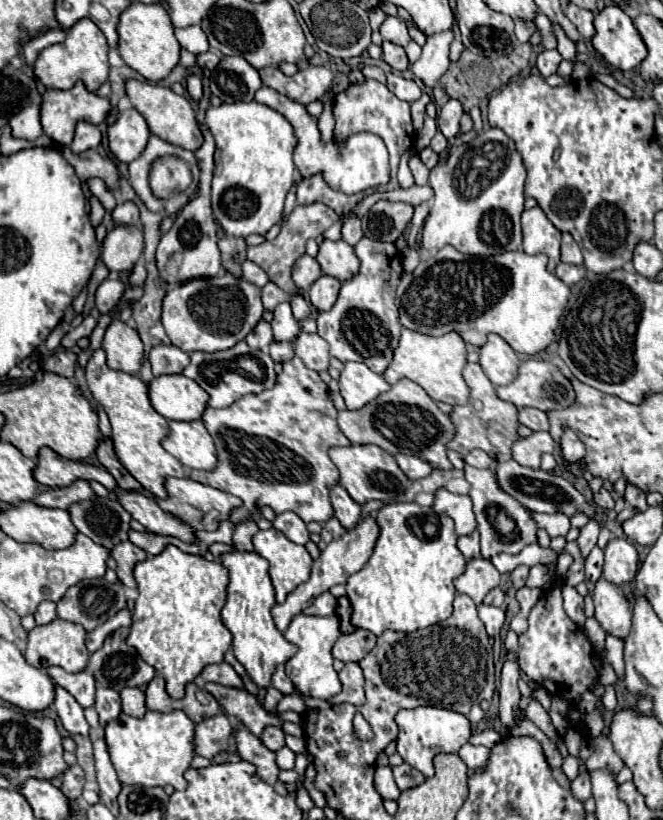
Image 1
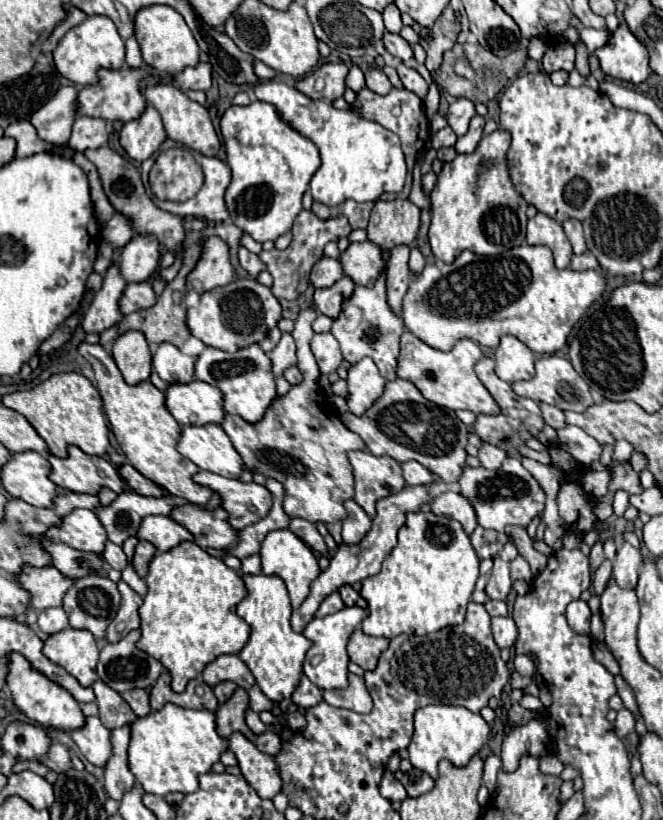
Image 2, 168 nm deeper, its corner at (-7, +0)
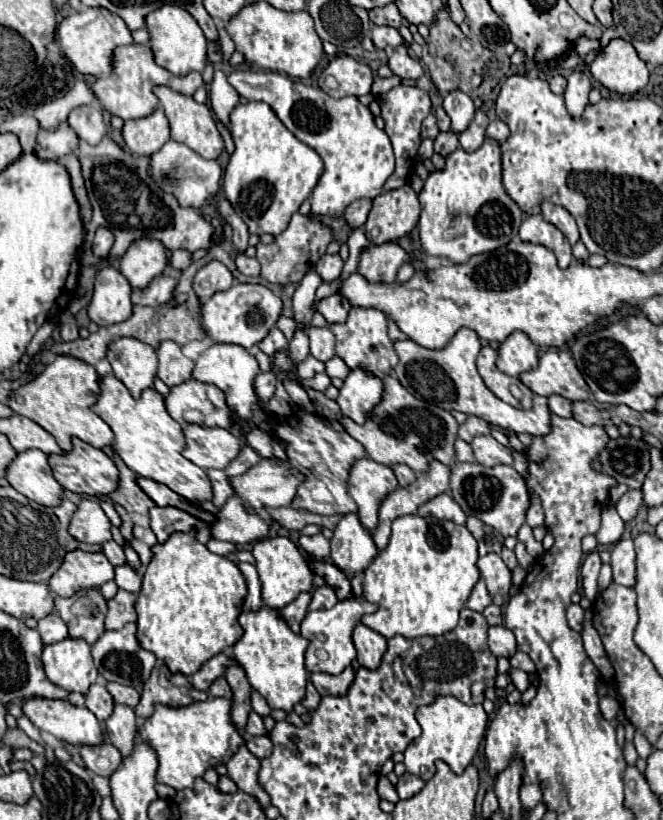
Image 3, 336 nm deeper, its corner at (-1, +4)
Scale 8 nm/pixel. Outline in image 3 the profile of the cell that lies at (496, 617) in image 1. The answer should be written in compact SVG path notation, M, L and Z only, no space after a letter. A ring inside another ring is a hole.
M492 625L488 627L488 645L490 645L490 651L496 655L496 657L512 657L516 653L516 639L514 639L514 633L504 627L504 625Z

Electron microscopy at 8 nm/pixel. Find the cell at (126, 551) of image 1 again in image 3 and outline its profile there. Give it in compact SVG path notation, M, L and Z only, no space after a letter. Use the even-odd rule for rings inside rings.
M134 527L134 537L132 537L132 547L134 551L138 553L140 557L140 573L146 569L146 565L150 563L150 557L152 557L152 551L150 547L156 545L156 535L152 533L150 527Z

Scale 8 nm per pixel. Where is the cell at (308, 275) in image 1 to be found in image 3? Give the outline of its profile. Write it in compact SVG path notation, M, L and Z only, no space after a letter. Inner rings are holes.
M336 253L336 255L322 255L320 259L318 259L318 263L316 263L316 273L322 277L322 281L334 281L338 275L340 275L340 271L342 271L342 265L344 265L344 261L340 259L340 255Z

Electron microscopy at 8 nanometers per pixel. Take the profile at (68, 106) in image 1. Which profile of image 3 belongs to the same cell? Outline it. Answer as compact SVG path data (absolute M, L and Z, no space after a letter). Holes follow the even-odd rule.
M126 45L126 47L118 47L112 55L112 73L106 75L106 77L100 77L96 81L90 83L90 89L92 93L96 95L96 99L100 101L100 105L110 113L110 115L116 115L120 119L140 119L140 117L146 117L150 115L156 105L158 105L158 99L156 95L152 93L152 87L154 85L168 85L170 89L178 91L178 93L184 93L184 95L194 95L194 91L198 87L204 85L202 81L202 75L192 71L184 77L180 75L172 75L168 69L160 67L154 63L152 59L152 49L148 45Z

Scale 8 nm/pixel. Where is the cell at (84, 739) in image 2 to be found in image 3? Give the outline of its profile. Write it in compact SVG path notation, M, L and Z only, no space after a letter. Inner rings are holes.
M112 743L82 745L80 755L86 763L86 769L90 769L96 775L104 775L104 777L110 777L122 763L120 751Z

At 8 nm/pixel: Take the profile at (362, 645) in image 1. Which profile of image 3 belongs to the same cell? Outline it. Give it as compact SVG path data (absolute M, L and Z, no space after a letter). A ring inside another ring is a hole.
M362 623L356 625L352 639L354 639L354 647L358 651L358 657L356 657L358 663L362 667L376 669L380 665L384 651L386 651L386 639L380 633L364 627Z

